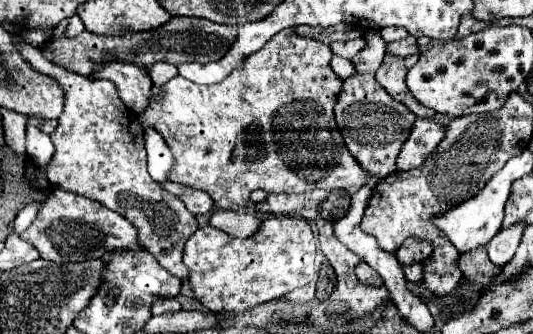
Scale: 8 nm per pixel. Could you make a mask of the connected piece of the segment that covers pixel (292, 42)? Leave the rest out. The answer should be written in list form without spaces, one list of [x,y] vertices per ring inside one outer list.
[[[293,28],[289,30],[281,30],[281,34],[275,34],[269,44],[265,48],[261,48],[259,52],[247,56],[223,82],[219,84],[211,84],[211,86],[199,86],[199,84],[193,84],[181,76],[175,76],[173,80],[169,80],[165,86],[163,86],[163,96],[159,102],[155,102],[153,106],[149,106],[149,110],[145,110],[143,114],[137,116],[137,120],[141,122],[143,128],[155,128],[167,142],[173,158],[175,158],[175,164],[173,164],[173,170],[169,172],[169,180],[171,182],[179,182],[179,184],[185,184],[185,186],[193,186],[197,190],[205,190],[213,204],[219,209],[230,209],[236,207],[245,206],[250,201],[250,190],[265,190],[269,194],[275,194],[281,186],[281,192],[285,190],[283,186],[287,186],[287,190],[291,190],[291,184],[295,186],[295,182],[319,182],[319,188],[327,188],[327,190],[351,190],[351,188],[361,188],[361,186],[367,186],[367,188],[373,188],[377,180],[371,178],[365,178],[365,170],[361,170],[361,166],[353,160],[353,156],[349,154],[349,150],[345,148],[345,142],[341,138],[341,132],[335,124],[335,114],[333,114],[333,106],[337,102],[337,96],[341,92],[341,84],[343,80],[339,80],[339,76],[335,76],[335,72],[331,70],[329,66],[329,60],[331,60],[331,48],[323,42],[317,42],[317,40],[311,40],[311,38],[301,38],[295,34]]]

